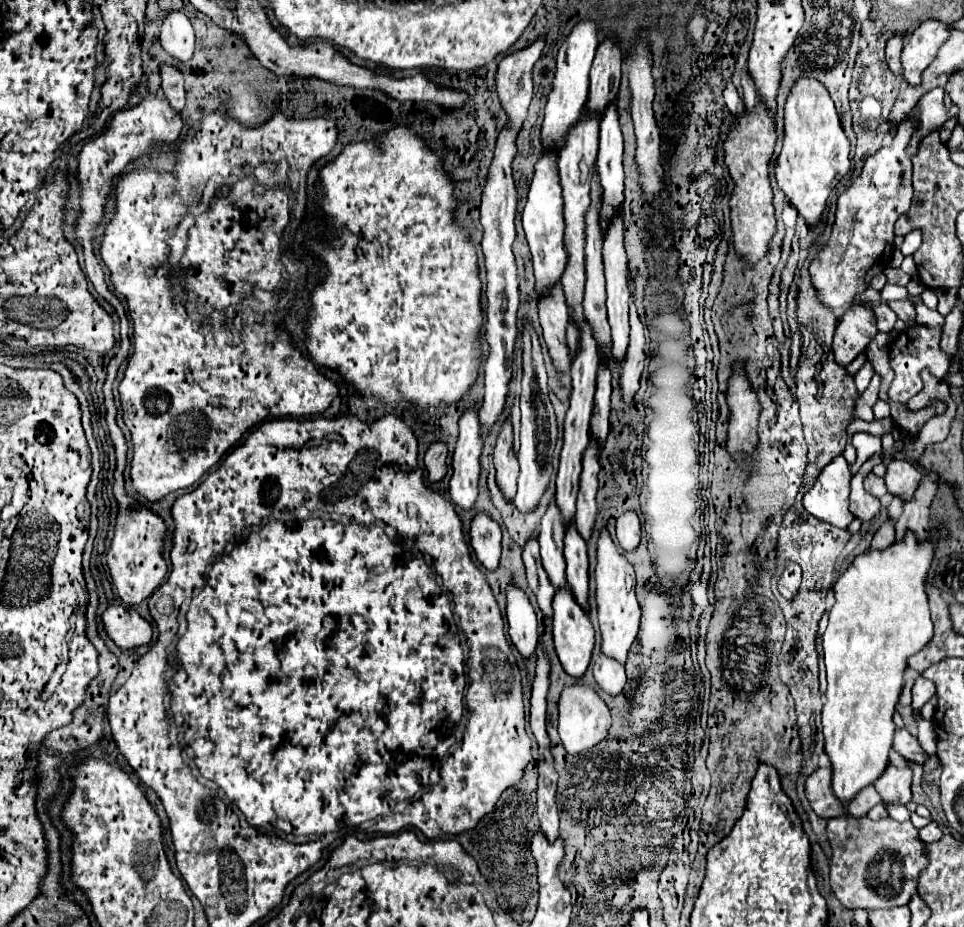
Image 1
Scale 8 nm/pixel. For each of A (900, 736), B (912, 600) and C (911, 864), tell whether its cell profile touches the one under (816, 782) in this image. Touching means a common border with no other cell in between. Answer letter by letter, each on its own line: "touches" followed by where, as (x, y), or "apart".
A: apart
B: touches (832, 791)
C: touches (837, 817)

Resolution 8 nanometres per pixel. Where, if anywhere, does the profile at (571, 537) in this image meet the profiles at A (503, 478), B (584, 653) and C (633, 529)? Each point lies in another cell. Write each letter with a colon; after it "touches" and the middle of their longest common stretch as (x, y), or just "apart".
A: apart
B: touches (575, 598)
C: apart

